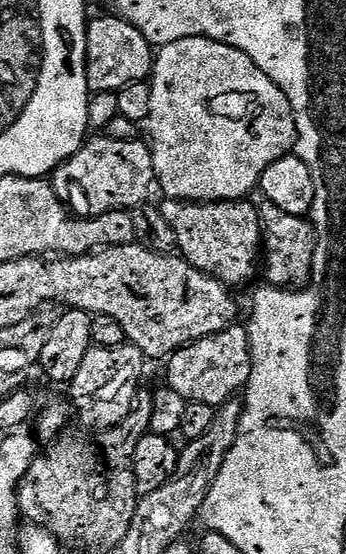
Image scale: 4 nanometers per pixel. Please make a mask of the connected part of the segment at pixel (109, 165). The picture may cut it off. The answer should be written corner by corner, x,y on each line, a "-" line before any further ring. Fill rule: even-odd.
105,134
94,137
87,139
82,149
60,168
65,175
64,196
73,211
82,214
87,208
87,215
93,218
105,212
124,212
143,207
149,201
146,199
150,196
150,187
153,189
156,184
154,155
150,153
149,143
141,139
113,141

